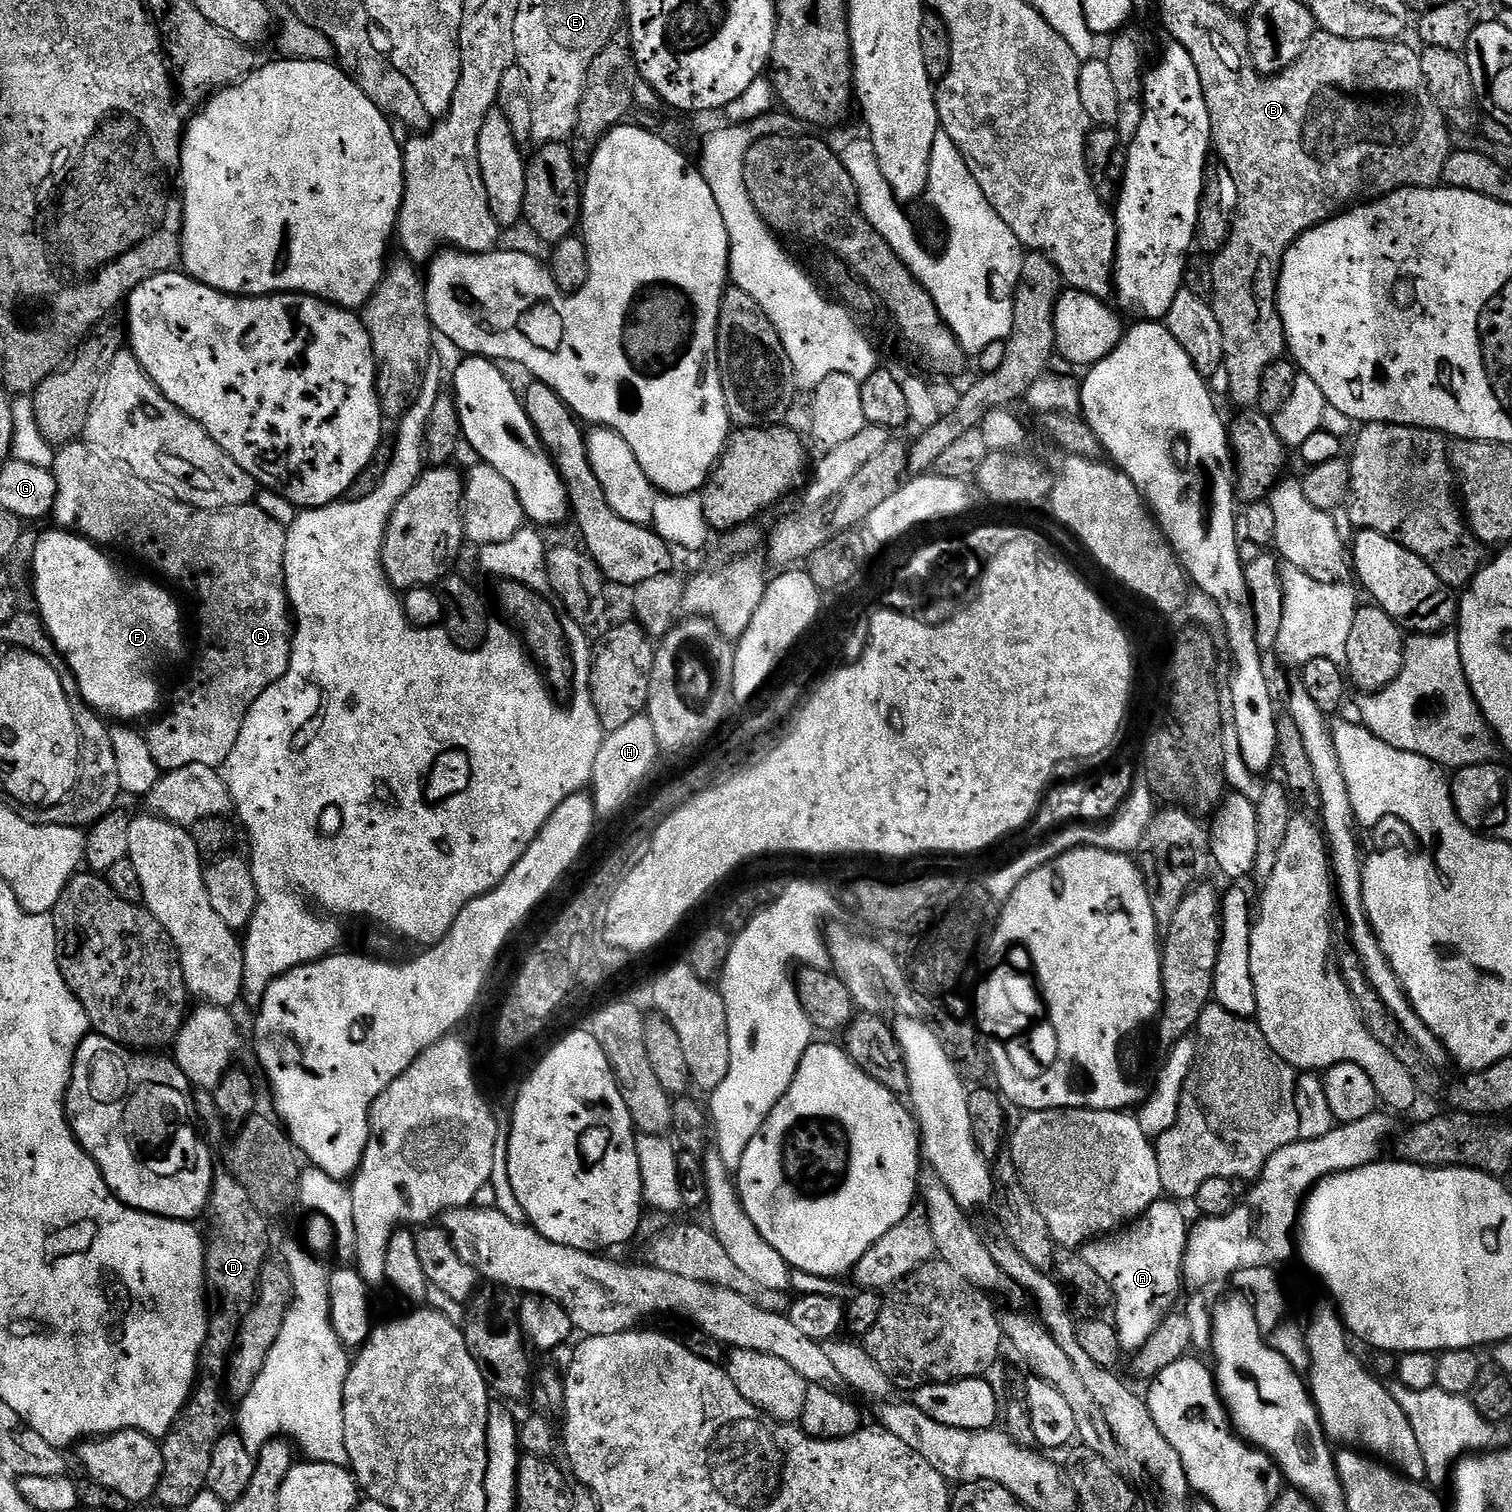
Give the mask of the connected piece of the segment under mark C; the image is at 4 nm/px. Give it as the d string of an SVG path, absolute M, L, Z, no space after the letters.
M87 442L63 445L57 451L50 471L56 475L58 482L58 494L51 514L57 529L75 532L108 550L129 548L154 571L161 572L165 581L181 584L192 595L196 616L200 619L200 657L188 681L181 686L176 705L168 713L165 711L159 718L153 719L147 725L146 735L152 763L157 769L173 772L191 764L219 769L226 758L230 758L234 742L238 742L238 734L250 706L254 706L254 702L258 702L260 695L274 686L274 682L281 680L290 666L294 613L284 585L286 528L264 513L256 502L231 510L193 508L149 480L134 475L119 460L112 459L108 453L93 448Z

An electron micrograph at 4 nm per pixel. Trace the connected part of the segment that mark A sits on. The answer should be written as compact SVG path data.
M1161 1198L1152 1203L1145 1212L1139 1216L1139 1218L1131 1221L1123 1230L1117 1230L1111 1234L1105 1234L1095 1240L1088 1241L1087 1244L1083 1245L1079 1249L1080 1256L1086 1258L1086 1263L1089 1266L1094 1266L1095 1273L1098 1274L1098 1278L1102 1278L1102 1282L1106 1282L1108 1287L1112 1290L1112 1298L1114 1301L1114 1309L1116 1308L1116 1316L1114 1315L1114 1323L1116 1326L1116 1333L1118 1334L1118 1342L1120 1343L1121 1349L1125 1353L1134 1354L1142 1346L1146 1346L1146 1342L1154 1334L1154 1330L1158 1330L1158 1326L1164 1317L1169 1312L1173 1311L1174 1305L1172 1304L1176 1300L1176 1295L1179 1294L1180 1288L1182 1289L1182 1273L1184 1271L1184 1251L1188 1245L1188 1233L1190 1231L1189 1221L1184 1221L1184 1212L1179 1203L1173 1202L1168 1198Z

